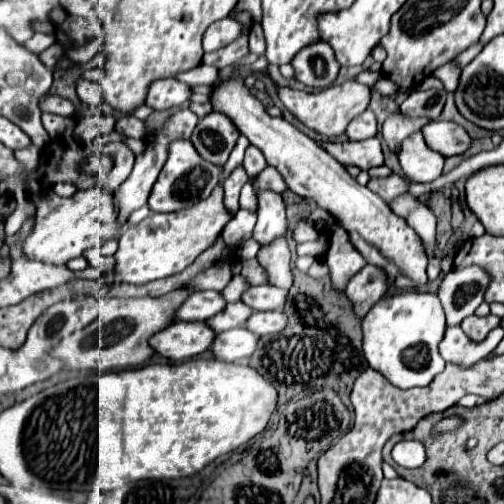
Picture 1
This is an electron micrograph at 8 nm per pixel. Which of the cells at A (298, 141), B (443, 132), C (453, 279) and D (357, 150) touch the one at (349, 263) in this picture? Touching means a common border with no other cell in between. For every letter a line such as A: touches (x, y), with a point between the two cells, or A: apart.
A: touches (352, 242)
B: apart
C: apart
D: apart

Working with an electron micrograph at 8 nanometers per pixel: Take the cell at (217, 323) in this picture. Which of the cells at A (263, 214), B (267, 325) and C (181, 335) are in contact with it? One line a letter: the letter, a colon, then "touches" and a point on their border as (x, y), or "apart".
A: apart
B: touches (248, 319)
C: touches (211, 327)

